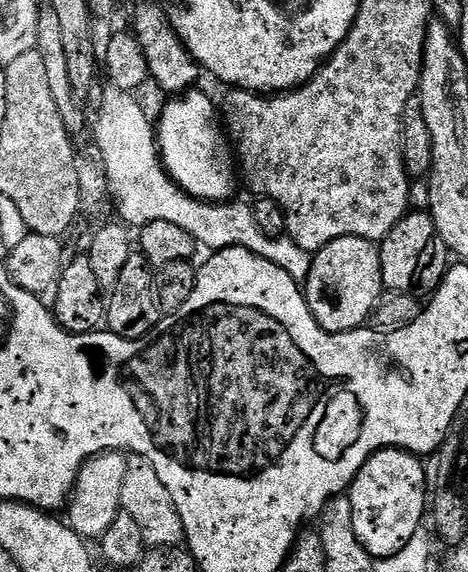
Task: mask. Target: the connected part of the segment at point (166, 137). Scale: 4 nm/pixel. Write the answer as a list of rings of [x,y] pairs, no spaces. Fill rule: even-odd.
[[[193,90],[169,99],[172,101],[165,106],[160,124],[158,120],[160,160],[168,177],[195,200],[228,202],[233,199],[232,183],[238,180],[234,171],[234,152],[222,127],[217,105],[215,108],[211,98],[200,91]]]

